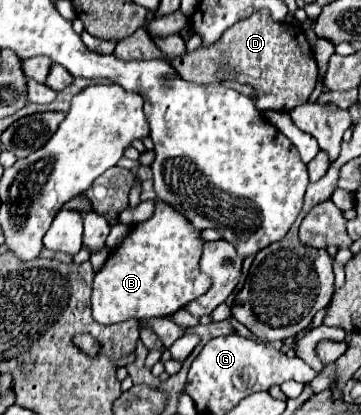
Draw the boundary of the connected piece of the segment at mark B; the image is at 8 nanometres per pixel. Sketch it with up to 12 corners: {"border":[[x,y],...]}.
{"border":[[172,206],[94,278],[92,316],[170,316],[210,288],[204,240]]}

